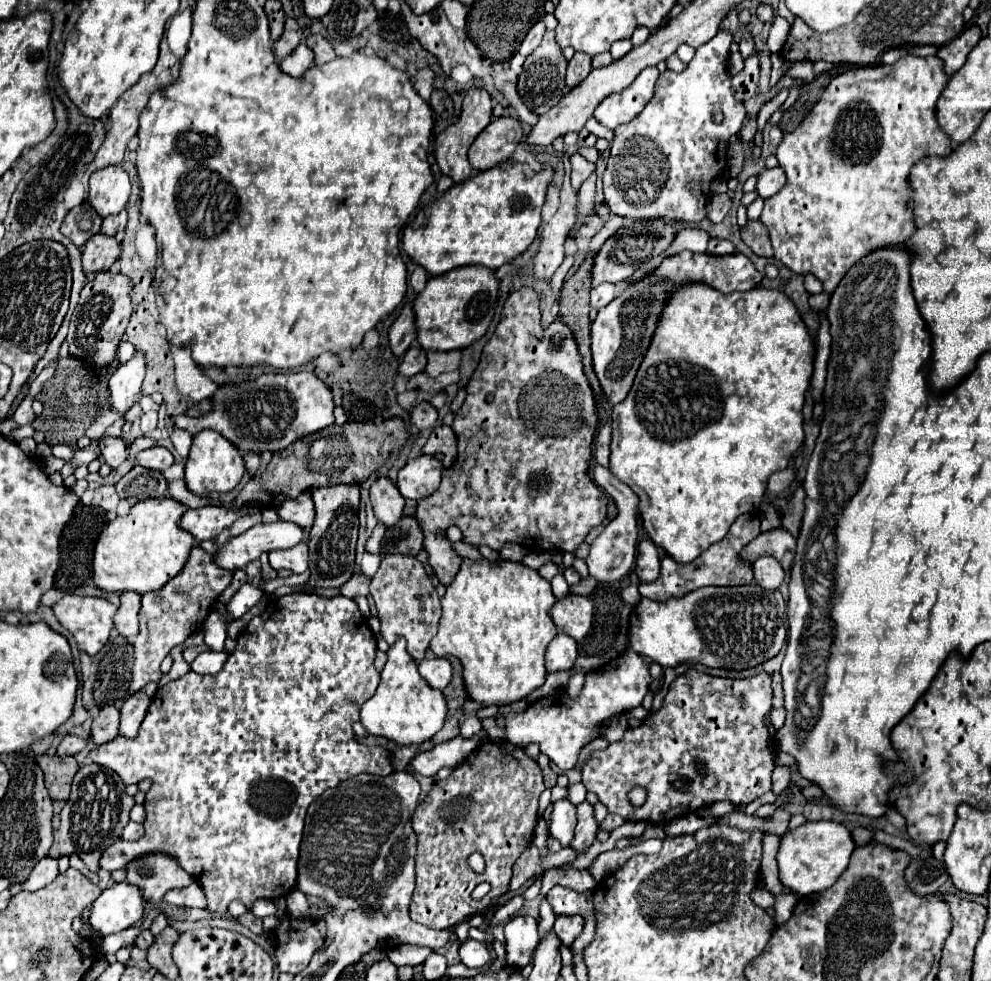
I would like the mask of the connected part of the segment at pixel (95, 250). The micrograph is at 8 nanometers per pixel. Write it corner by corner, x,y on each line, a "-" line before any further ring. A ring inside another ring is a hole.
103,233
93,235
83,247
83,269
85,273
97,273
111,269
121,255
121,243
117,237
105,237

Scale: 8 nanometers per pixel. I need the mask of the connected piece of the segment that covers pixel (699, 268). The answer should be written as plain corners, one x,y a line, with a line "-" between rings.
683,251
679,255
665,257
661,265
645,275
639,281
629,283
619,297
615,297
609,305
601,307
595,321
591,323
591,351
593,351
593,367
601,387
609,399
609,403
621,403
641,367
641,359
651,345
653,331
657,331
661,313
669,303
673,291
679,291
685,285
703,283
721,293
735,293
735,291
749,291
761,285
761,273
743,253
733,255
709,255
709,253
691,253

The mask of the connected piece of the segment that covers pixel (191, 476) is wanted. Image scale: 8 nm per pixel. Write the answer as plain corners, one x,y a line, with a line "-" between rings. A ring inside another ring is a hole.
203,429
195,435
187,465
185,465
185,485
191,493
205,495
205,493
231,491
241,481
243,473
245,473
245,461
243,461
241,451
231,441
225,441
225,437
221,437
221,433

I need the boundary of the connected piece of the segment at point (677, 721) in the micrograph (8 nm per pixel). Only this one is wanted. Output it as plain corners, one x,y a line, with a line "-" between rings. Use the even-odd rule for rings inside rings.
695,669
679,675
663,699
663,705
657,711
651,711
639,727
629,727
621,741
609,743
603,751
593,751
589,763
583,767
583,785
587,791
595,793
611,813
621,815
625,821
645,821
651,825
669,825
673,819
695,813
713,801
731,801
733,805
747,805
759,799
763,793
771,791
771,773
775,769
775,737
769,733
763,723
765,713
771,711
771,675
761,671
745,679
725,679
699,673
-
737,697
745,697
745,705
-
697,761
705,767
705,773
699,771
-
687,777
691,781
685,793
675,789
675,781
-
643,787
647,799
641,807
635,807
629,801
629,791

